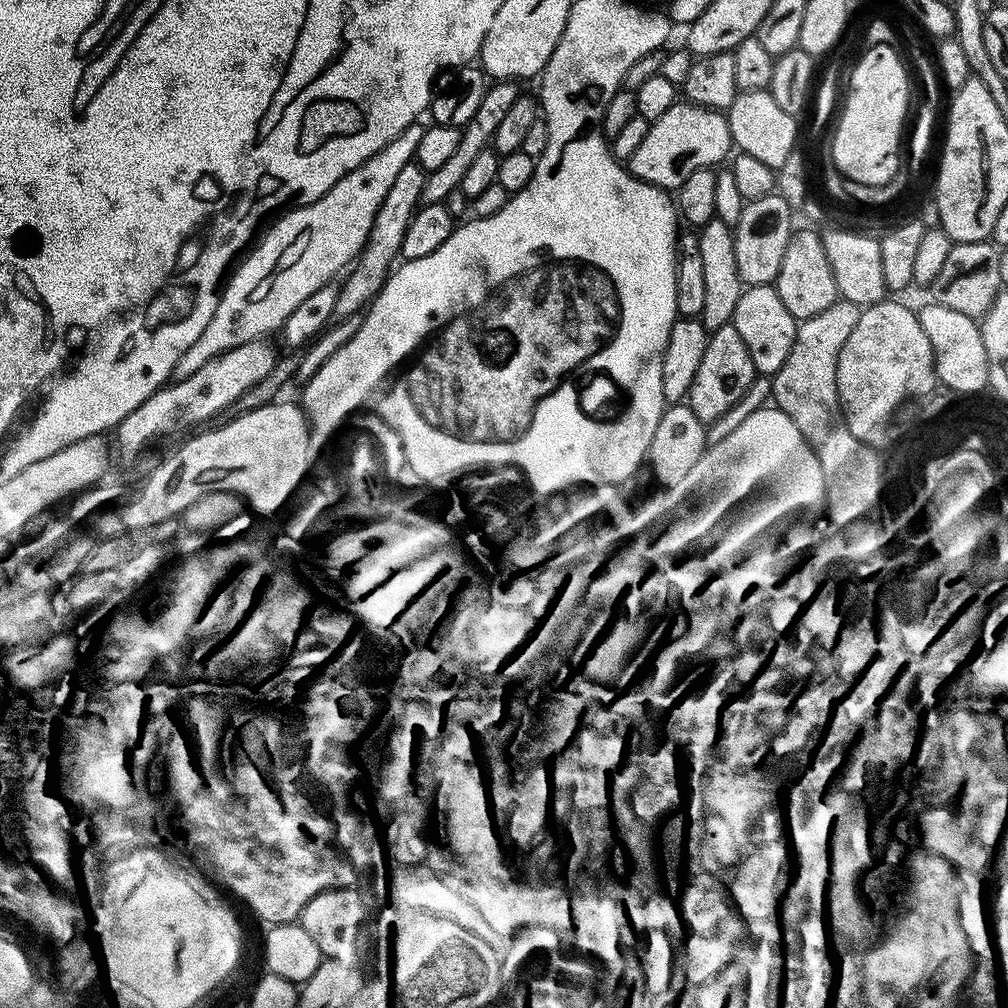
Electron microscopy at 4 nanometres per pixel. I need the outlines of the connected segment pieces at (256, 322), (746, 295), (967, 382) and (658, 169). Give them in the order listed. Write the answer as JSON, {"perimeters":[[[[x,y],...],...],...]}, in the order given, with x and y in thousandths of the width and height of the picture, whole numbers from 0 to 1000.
{"perimeters":[[[[417,121],[403,125],[395,137],[379,145],[379,149],[359,161],[359,165],[347,169],[347,173],[340,175],[319,196],[273,219],[221,283],[212,318],[246,317],[250,325],[263,321],[277,326],[282,314],[296,300],[308,296],[312,288],[326,281],[332,270],[340,271],[365,238],[371,212],[375,212],[375,204],[379,204],[379,196],[383,196],[392,175],[399,165],[410,162],[421,128],[422,124]]],[[[767,283],[739,285],[732,296],[732,304],[728,304],[725,320],[732,327],[736,339],[740,339],[740,347],[744,347],[744,359],[748,359],[755,374],[765,375],[772,367],[776,367],[776,359],[780,359],[780,351],[784,351],[784,343],[788,343],[792,319],[784,308],[776,304],[776,296],[772,296]]],[[[921,300],[911,310],[915,327],[919,327],[919,335],[923,335],[923,343],[929,360],[929,376],[941,389],[964,391],[981,384],[980,360],[978,359],[978,343],[974,343],[972,322],[958,312],[949,312],[939,304]]],[[[672,101],[657,113],[657,117],[644,122],[642,133],[622,158],[621,166],[628,175],[642,183],[656,188],[670,188],[688,173],[688,169],[710,165],[727,147],[722,116],[717,110],[686,101]]]]}

